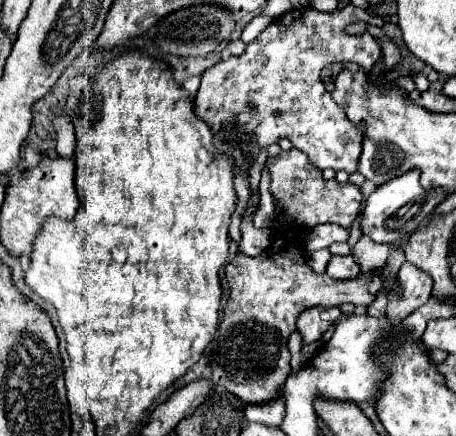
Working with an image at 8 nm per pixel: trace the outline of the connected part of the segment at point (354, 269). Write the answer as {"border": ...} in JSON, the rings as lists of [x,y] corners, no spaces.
{"border":[[[348,254],[348,256],[332,256],[326,268],[326,274],[334,280],[352,280],[360,274],[360,266],[356,264],[356,260]]]}

